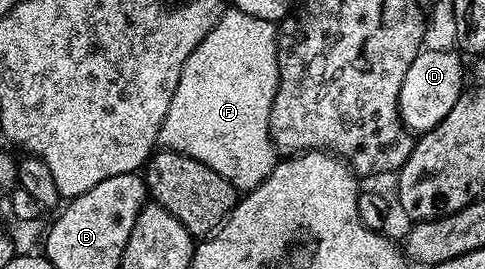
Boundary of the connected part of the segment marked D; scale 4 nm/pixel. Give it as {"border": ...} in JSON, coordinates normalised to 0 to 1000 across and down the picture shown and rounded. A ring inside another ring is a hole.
{"border":[[[872,182],[856,227],[847,227],[847,257],[839,257],[839,286],[831,286],[819,379],[827,450],[845,491],[874,494],[897,480],[897,465],[905,465],[905,450],[913,450],[913,435],[938,405],[938,375],[946,375],[951,342],[961,335],[959,249],[948,219],[953,208],[934,190]]]}

